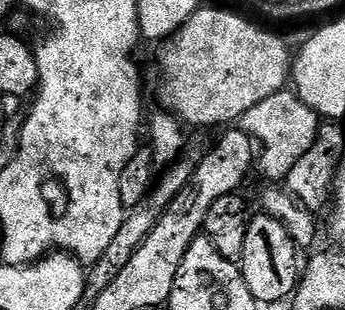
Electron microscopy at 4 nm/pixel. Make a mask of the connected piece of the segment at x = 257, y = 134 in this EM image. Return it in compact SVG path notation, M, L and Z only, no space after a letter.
M290 89L270 95L263 103L258 103L246 112L238 122L239 128L259 145L258 171L272 180L272 183L287 180L292 167L316 141L321 124L318 113L312 111L299 99L297 93Z

